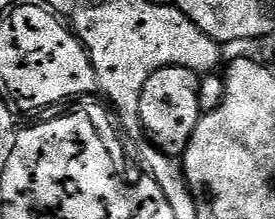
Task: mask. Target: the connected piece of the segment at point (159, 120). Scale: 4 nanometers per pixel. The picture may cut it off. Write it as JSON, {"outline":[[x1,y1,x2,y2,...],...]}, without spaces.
{"outline":[[166,66,149,76,139,93,139,119,151,143,164,154,182,156,201,117,200,75,184,66]]}

